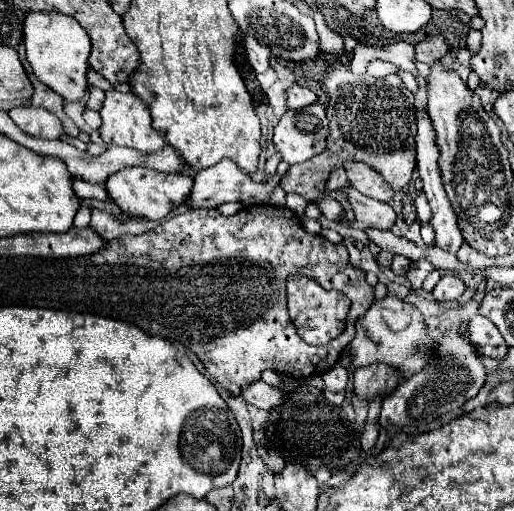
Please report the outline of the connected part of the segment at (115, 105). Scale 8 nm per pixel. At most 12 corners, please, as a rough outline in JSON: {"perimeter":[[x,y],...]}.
{"perimeter":[[105,93],[105,143],[143,153],[163,149],[137,95]]}

